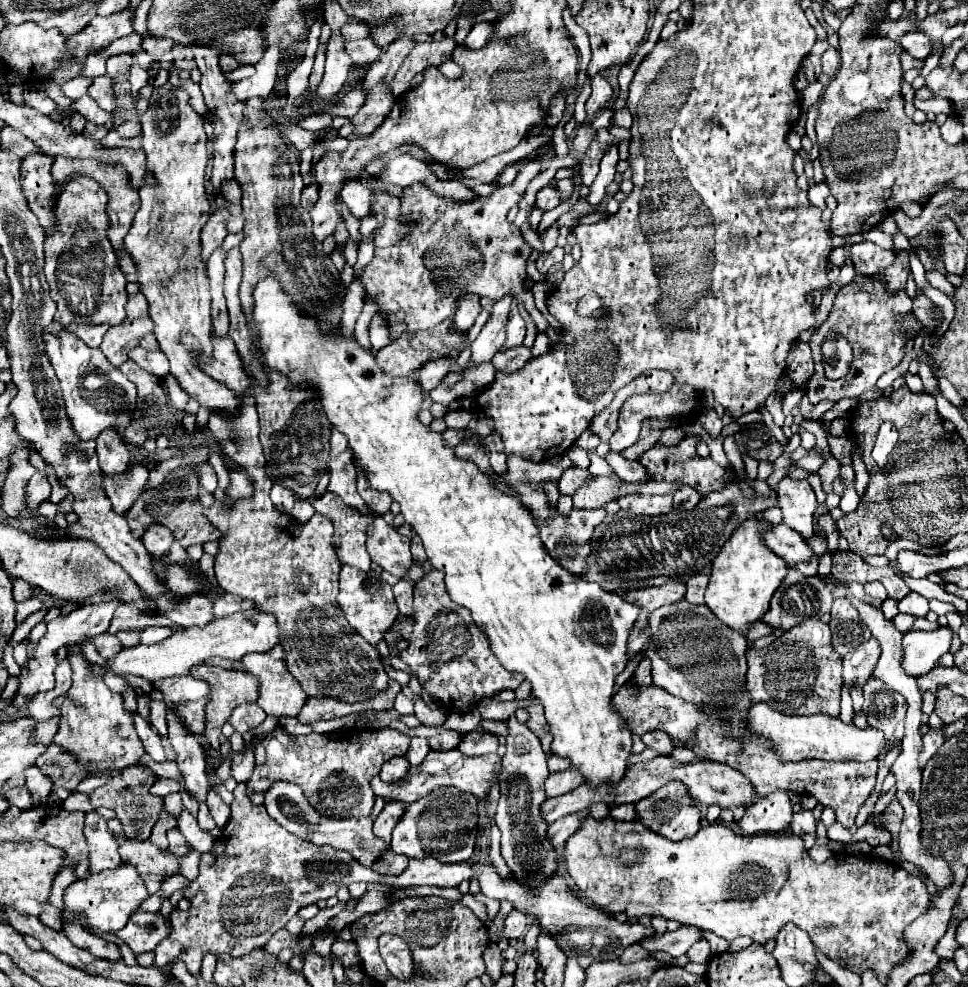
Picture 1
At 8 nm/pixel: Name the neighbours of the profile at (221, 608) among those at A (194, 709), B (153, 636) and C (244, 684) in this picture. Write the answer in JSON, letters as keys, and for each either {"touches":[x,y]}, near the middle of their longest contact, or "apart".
{"A":"apart","B":"apart","C":"apart"}

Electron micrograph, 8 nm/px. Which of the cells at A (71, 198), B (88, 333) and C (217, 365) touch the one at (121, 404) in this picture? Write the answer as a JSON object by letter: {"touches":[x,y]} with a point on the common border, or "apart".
{"A":{"touches":[60,321]},"B":{"touches":[80,338]},"C":"apart"}

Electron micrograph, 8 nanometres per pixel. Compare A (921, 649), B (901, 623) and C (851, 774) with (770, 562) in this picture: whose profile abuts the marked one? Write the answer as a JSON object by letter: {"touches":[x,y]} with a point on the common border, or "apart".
{"A":"apart","B":"apart","C":{"touches":[723,621]}}

